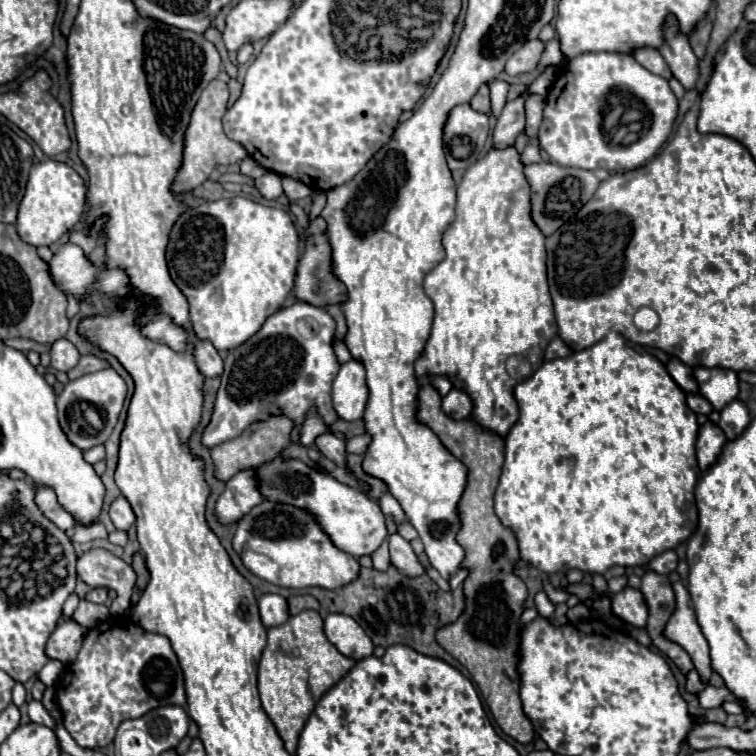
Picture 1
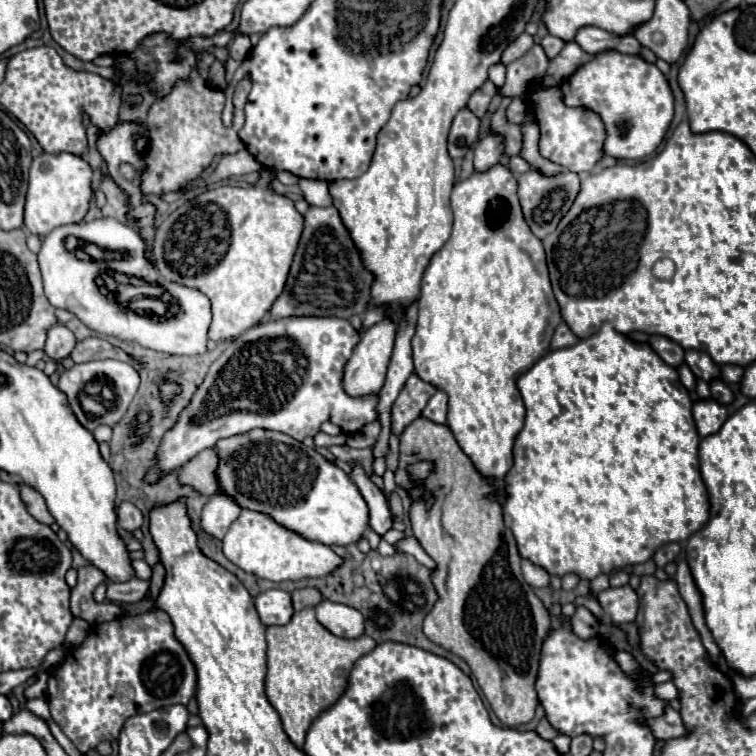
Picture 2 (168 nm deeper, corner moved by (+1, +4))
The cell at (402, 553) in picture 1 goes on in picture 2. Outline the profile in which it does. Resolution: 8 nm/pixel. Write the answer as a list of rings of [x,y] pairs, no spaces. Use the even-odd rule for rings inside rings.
[[[351,464],[353,472],[351,472],[351,478],[355,480],[357,488],[361,490],[367,506],[369,506],[369,526],[379,534],[383,536],[389,528],[391,528],[391,510],[387,506],[387,498],[385,494],[369,480],[369,476],[357,466],[357,464]]]

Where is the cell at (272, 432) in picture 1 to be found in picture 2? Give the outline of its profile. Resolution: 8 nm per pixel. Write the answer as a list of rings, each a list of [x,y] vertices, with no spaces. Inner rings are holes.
[[[213,448],[199,452],[179,470],[179,484],[195,488],[199,494],[213,496],[217,492],[217,454]]]

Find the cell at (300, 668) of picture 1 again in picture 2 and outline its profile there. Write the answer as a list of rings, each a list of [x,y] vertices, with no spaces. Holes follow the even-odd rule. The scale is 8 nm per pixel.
[[[313,608],[295,612],[285,626],[269,626],[267,641],[267,698],[279,712],[283,728],[297,748],[303,748],[305,734],[311,722],[327,708],[331,708],[349,684],[349,672],[355,662],[371,652],[377,644],[367,634],[359,638],[339,638],[319,624]]]

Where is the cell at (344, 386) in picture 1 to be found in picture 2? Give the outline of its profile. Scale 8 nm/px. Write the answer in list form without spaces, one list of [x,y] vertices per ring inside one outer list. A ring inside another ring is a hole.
[[[383,318],[381,322],[373,324],[369,330],[363,332],[361,342],[353,350],[353,356],[349,358],[349,362],[345,366],[345,390],[351,396],[377,394],[383,388],[385,374],[387,374],[387,366],[389,366],[391,352],[393,352],[395,332],[397,332],[397,324],[393,322],[393,318]]]

